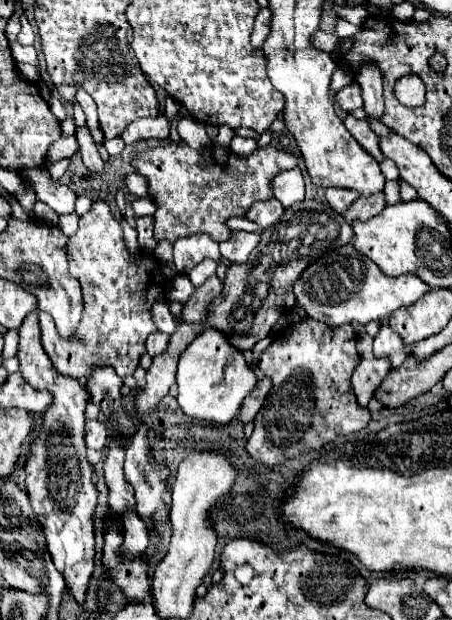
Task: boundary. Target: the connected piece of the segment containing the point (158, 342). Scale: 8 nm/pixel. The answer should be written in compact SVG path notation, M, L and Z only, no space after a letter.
M153 331L153 333L147 337L147 343L145 343L145 345L147 345L147 353L149 353L151 357L163 353L165 347L167 347L167 341L169 341L169 335L159 333L159 331Z

